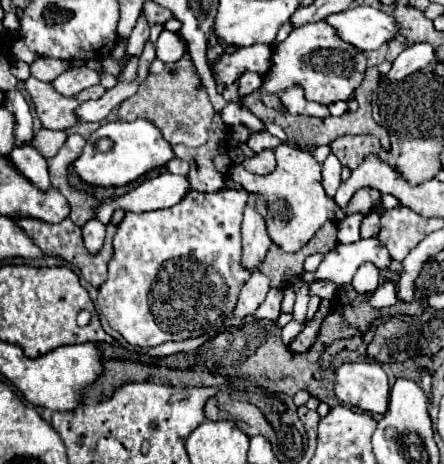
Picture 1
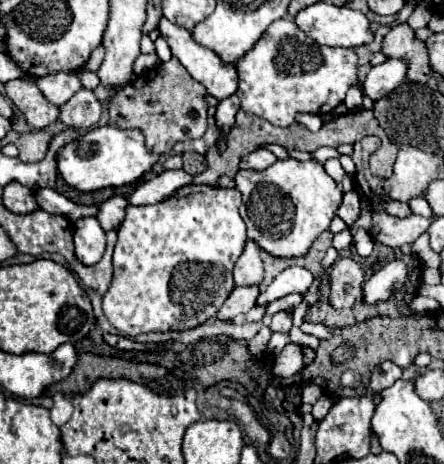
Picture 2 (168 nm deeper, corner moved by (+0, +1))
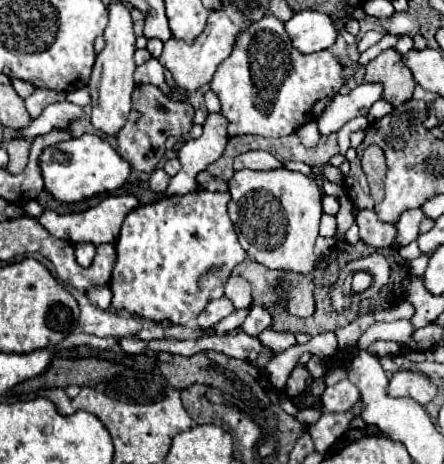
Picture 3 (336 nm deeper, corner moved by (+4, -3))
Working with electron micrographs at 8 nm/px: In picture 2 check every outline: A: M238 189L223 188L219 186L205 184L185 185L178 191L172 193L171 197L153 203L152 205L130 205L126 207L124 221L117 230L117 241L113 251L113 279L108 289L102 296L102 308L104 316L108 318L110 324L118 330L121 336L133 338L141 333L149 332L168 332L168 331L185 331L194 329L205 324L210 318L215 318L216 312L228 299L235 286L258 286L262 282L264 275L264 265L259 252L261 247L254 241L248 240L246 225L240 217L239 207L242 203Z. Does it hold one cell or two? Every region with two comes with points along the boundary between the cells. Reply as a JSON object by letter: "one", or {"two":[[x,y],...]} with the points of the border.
{"A":{"two":[[248,240],[234,263],[232,277],[235,285]]}}

